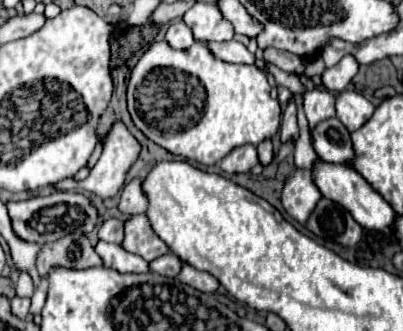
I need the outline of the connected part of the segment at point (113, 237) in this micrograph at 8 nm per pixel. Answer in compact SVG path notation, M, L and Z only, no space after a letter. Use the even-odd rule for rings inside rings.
M107 219L99 229L99 239L107 243L123 243L123 221L119 219Z

